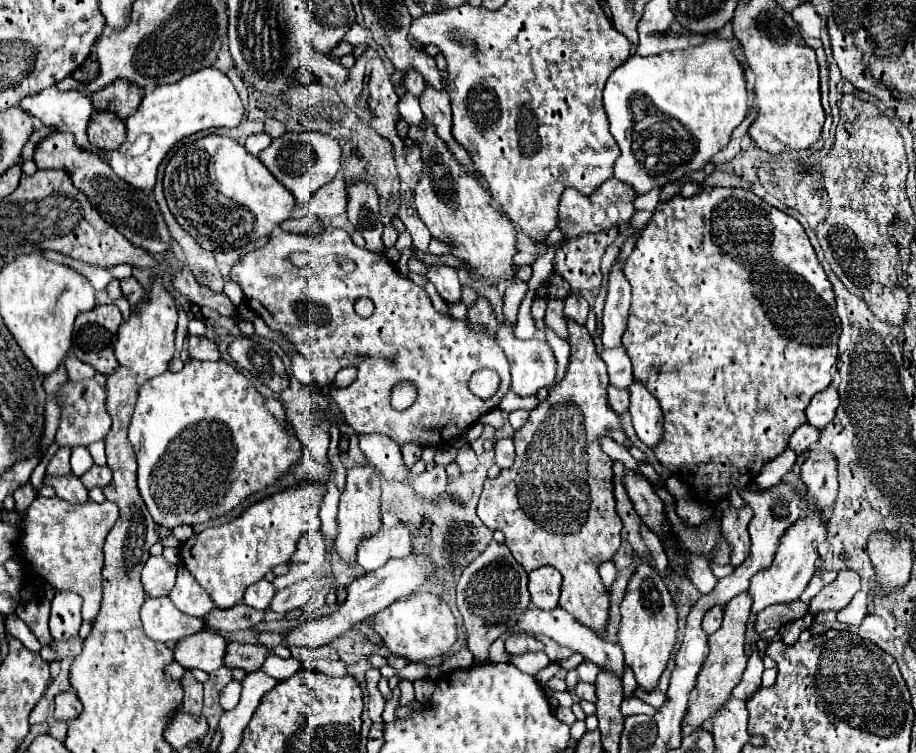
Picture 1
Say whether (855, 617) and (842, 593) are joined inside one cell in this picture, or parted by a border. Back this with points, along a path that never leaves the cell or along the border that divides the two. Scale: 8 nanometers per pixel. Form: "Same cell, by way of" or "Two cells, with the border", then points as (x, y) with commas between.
Two cells, with the border (838, 613), (840, 610), (842, 610), (842, 608), (848, 606), (848, 604), (852, 601), (852, 598), (857, 593), (862, 592)

